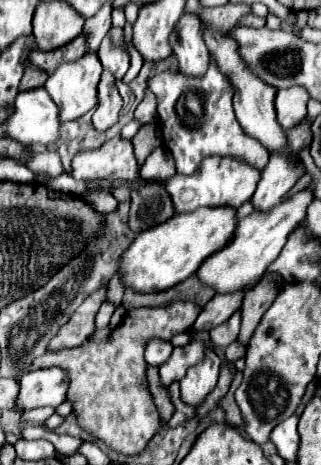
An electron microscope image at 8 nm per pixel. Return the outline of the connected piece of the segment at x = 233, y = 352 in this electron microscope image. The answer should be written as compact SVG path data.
M238 339L232 342L232 347L228 347L228 351L224 351L224 359L228 361L228 363L236 363L240 357L244 357L246 354L247 346L240 345L238 343Z

